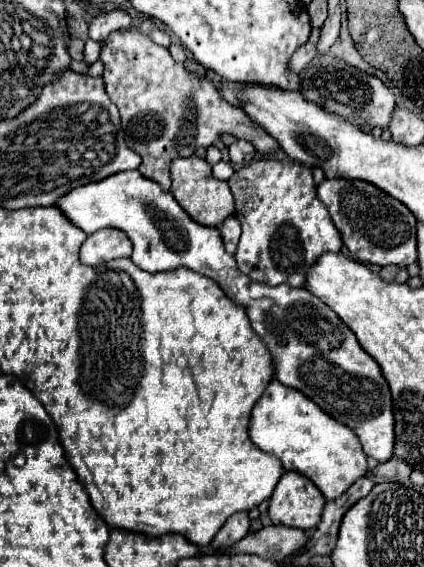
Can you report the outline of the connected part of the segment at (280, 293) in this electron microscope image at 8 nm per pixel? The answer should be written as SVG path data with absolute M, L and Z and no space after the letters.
M139 170L113 174L113 178L69 190L55 202L55 206L87 235L105 227L123 230L133 242L131 260L147 272L165 272L185 266L217 280L233 302L245 306L251 328L273 354L275 378L281 384L303 392L329 416L347 424L359 436L367 456L379 462L387 462L393 456L393 402L379 364L359 346L355 334L341 322L341 318L309 290L291 288L289 284L269 286L241 274L235 256L225 252L219 230L193 222L171 192L163 190L157 182L143 178Z

